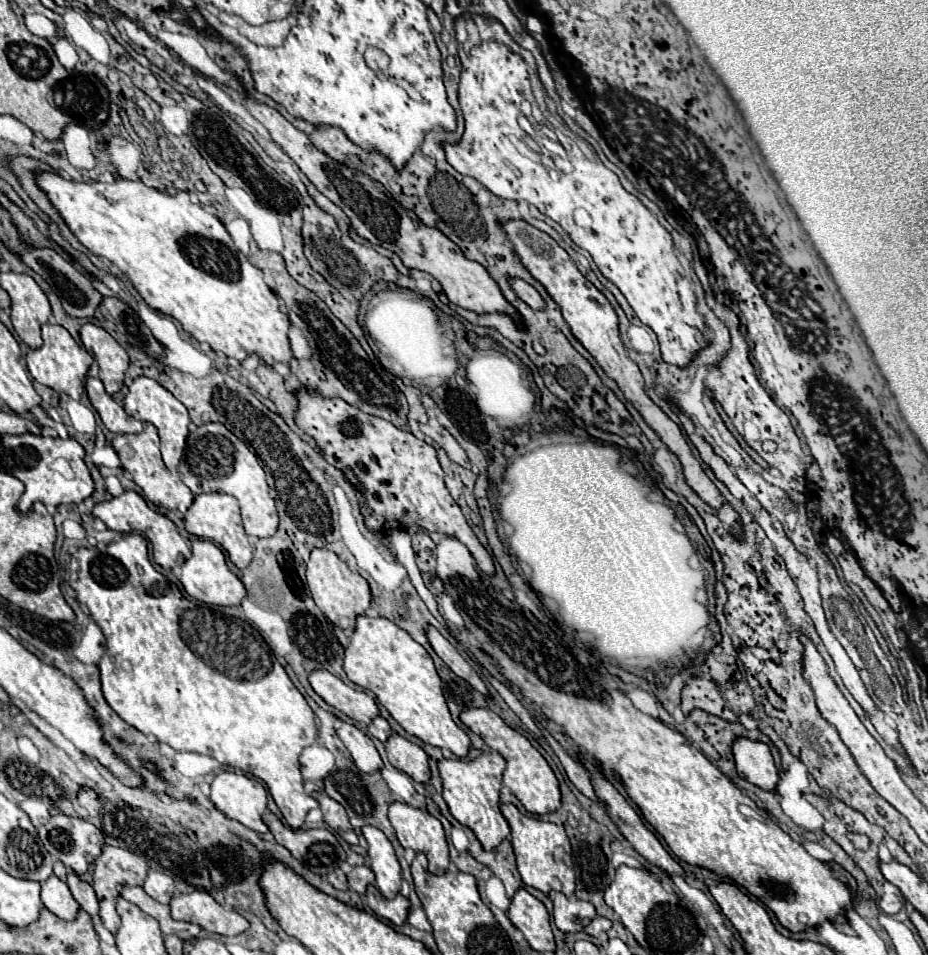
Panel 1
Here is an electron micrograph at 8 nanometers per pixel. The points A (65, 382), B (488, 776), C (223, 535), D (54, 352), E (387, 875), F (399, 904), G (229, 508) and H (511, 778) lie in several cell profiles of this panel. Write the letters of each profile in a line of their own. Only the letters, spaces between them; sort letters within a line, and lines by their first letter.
A D
B
C G
E
F
H

